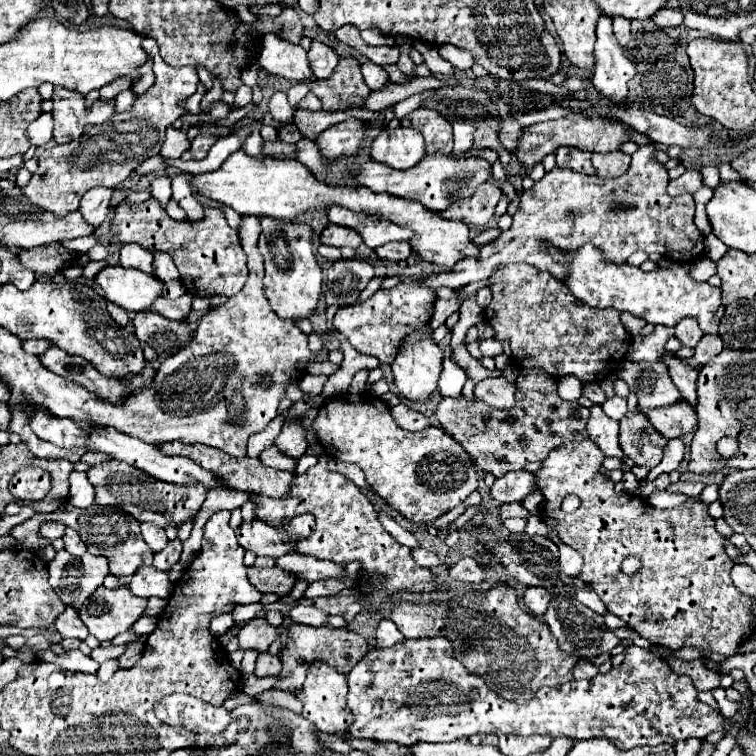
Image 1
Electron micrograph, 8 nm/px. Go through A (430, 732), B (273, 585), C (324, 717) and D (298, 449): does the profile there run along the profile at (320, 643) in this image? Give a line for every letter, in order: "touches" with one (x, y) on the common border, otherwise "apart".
A: touches (360, 661)
B: apart
C: touches (320, 662)
D: apart

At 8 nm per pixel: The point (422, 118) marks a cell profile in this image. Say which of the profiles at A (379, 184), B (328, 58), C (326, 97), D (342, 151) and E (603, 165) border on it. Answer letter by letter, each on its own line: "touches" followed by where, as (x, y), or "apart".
A: touches (438, 154)
B: apart
C: apart
D: apart
E: apart

